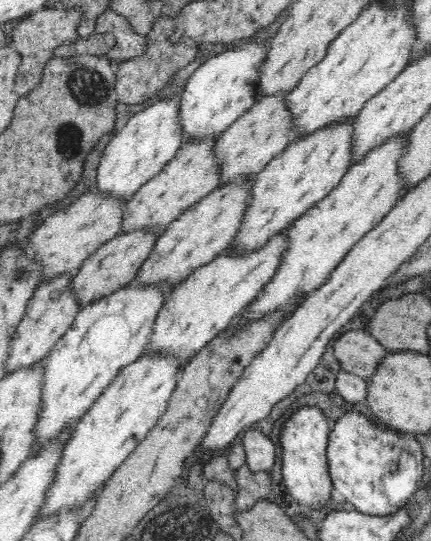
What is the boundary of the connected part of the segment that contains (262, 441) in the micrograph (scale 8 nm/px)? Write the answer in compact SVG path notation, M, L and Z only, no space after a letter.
M246 429L242 434L242 446L250 470L271 470L276 458L276 448L268 435L264 435L260 429Z

